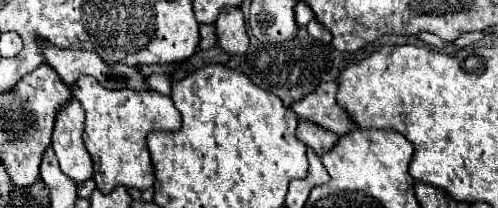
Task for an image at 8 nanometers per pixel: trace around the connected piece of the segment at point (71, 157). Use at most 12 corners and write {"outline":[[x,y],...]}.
{"outline":[[72,95],[58,109],[52,145],[76,183],[92,177],[84,109]]}

